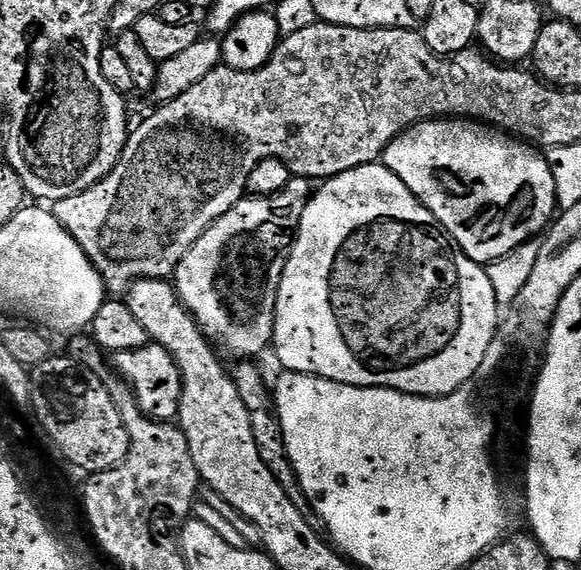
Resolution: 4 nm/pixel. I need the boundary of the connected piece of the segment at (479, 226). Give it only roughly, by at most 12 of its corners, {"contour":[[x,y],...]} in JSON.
{"contour":[[413,124],[381,162],[484,266],[557,212],[546,155]]}

